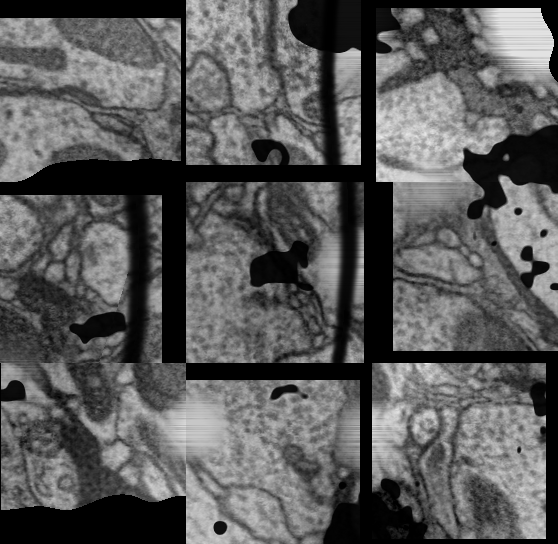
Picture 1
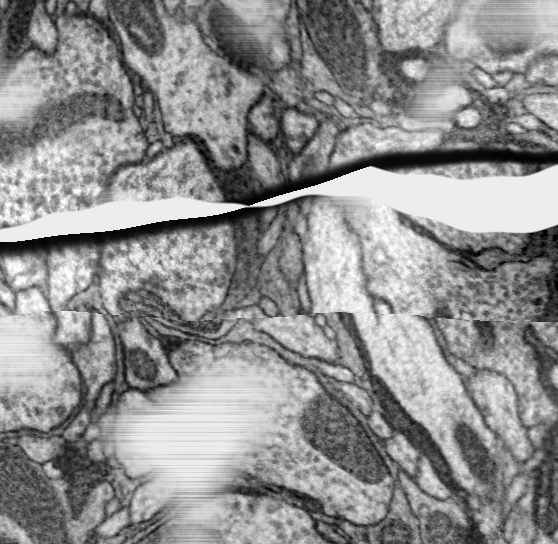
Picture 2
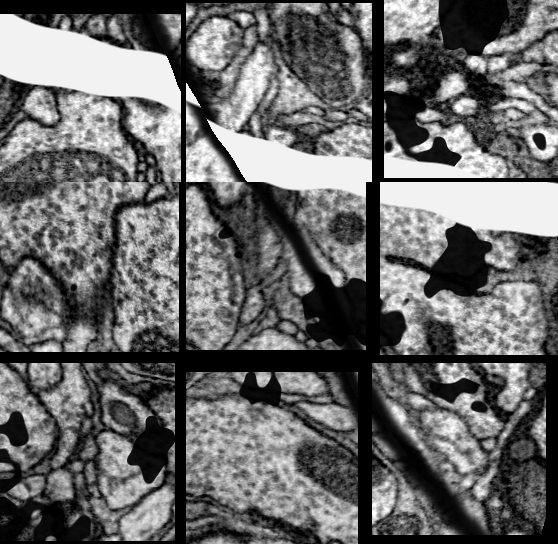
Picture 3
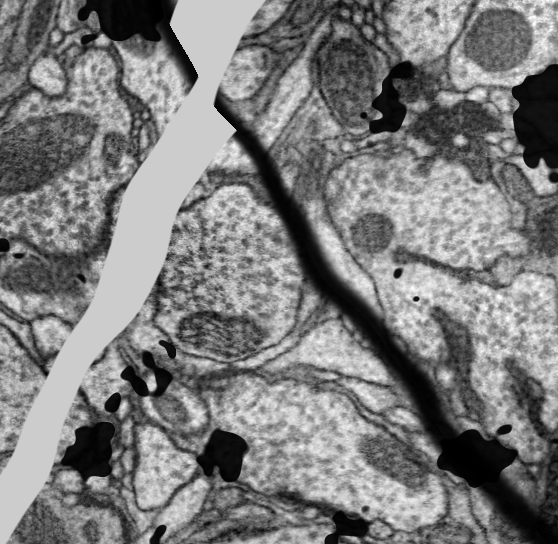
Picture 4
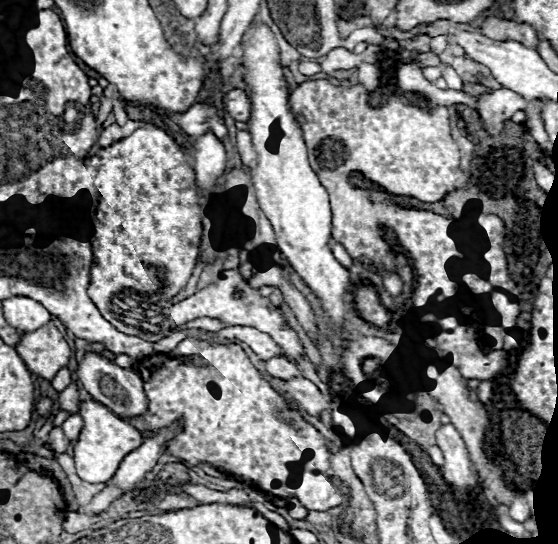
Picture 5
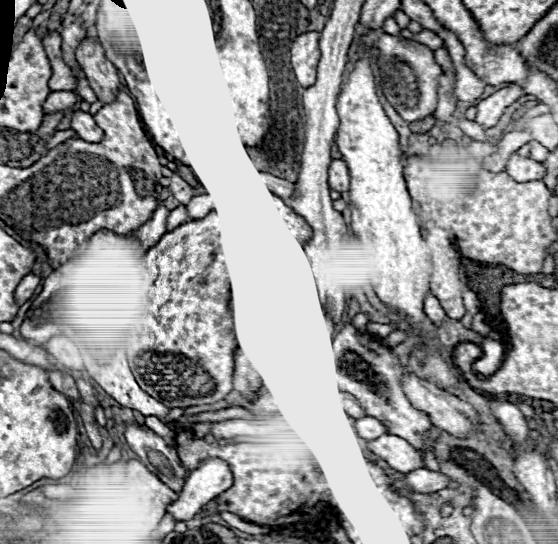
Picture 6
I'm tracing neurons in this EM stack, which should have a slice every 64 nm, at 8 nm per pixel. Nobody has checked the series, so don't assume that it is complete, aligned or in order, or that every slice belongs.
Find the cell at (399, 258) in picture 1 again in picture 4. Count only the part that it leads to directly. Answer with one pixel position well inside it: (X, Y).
(328, 346)

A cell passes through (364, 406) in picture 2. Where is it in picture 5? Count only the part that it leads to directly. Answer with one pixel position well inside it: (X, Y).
(265, 348)

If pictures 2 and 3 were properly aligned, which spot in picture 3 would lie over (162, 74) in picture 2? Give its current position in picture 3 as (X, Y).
(167, 144)

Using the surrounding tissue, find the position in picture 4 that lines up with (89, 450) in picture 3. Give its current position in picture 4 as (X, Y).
(125, 441)

